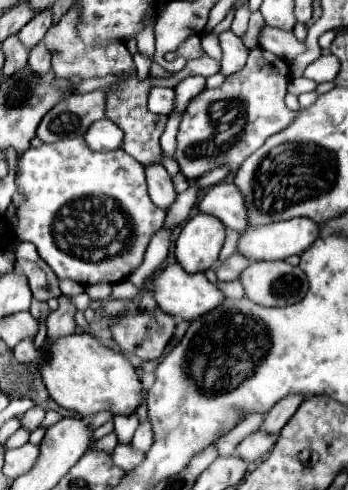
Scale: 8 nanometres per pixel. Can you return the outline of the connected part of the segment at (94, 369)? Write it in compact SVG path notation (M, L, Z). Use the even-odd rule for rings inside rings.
M74 332L70 336L64 336L64 340L58 340L58 344L50 348L50 356L46 356L42 362L40 372L50 398L58 406L76 412L82 418L88 418L102 410L108 410L114 416L136 414L146 394L138 378L138 370L128 362L128 358L118 352L116 360L116 352L112 348L102 346L94 336L84 332Z

